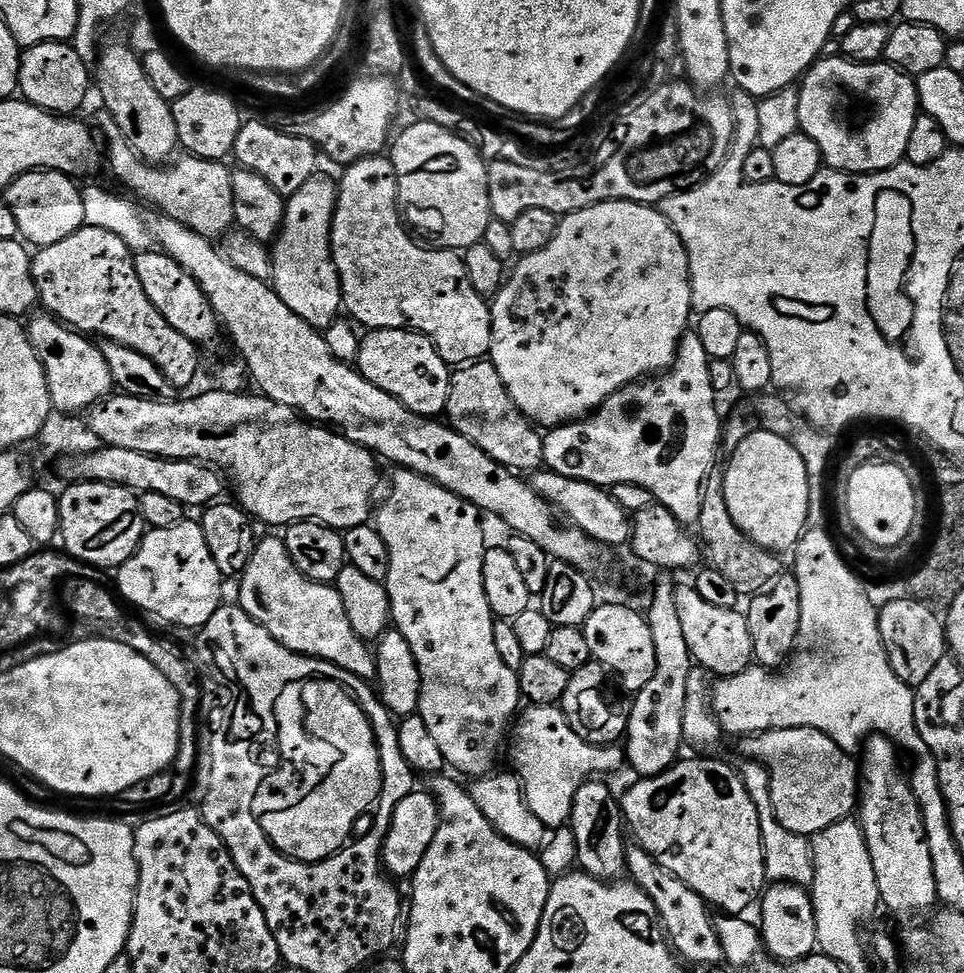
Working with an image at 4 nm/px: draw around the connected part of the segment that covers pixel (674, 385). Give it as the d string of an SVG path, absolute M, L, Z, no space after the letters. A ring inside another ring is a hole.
M685 334L676 351L676 361L668 371L627 384L591 416L575 424L562 424L551 429L544 436L544 464L547 471L609 490L616 484L642 486L650 490L653 501L670 510L680 524L698 525L698 514L702 514L704 480L717 467L716 451L719 453L722 448L722 416L720 420L720 412L716 409L718 394L710 386L708 361L702 338Z

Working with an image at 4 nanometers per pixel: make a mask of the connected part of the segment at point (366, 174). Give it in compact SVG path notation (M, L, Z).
M378 155L347 165L345 176L338 181L336 213L332 223L332 261L340 275L343 307L357 325L365 324L368 330L394 328L398 322L403 322L411 331L428 336L449 366L483 360L492 346L489 301L483 300L478 290L470 286L463 259L455 251L450 250L445 256L428 256L428 252L416 252L416 248L404 240L404 232L400 232L396 225L396 212L392 212L392 179L395 176L391 159Z

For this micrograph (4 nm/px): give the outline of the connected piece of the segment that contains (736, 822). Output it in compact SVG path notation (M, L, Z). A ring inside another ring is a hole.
M683 760L673 764L662 774L637 779L635 781L637 784L625 796L622 796L622 811L627 827L630 829L631 835L632 832L636 835L633 836L635 843L646 849L663 868L670 870L670 874L674 874L679 880L686 882L686 886L690 886L690 890L697 892L713 909L720 908L716 910L724 914L747 913L744 911L752 903L753 907L761 899L768 880L764 851L762 850L762 826L758 822L758 810L754 806L754 802L750 802L750 794L746 794L746 786L731 763L723 764L720 760Z

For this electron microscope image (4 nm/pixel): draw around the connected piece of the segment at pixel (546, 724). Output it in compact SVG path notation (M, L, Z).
M556 706L525 707L515 721L510 748L511 744L511 767L520 777L526 802L530 810L534 810L538 822L542 822L548 830L560 828L563 824L565 827L571 821L578 786L586 780L607 777L607 772L616 772L626 764L623 747L601 746L578 738L563 711Z

